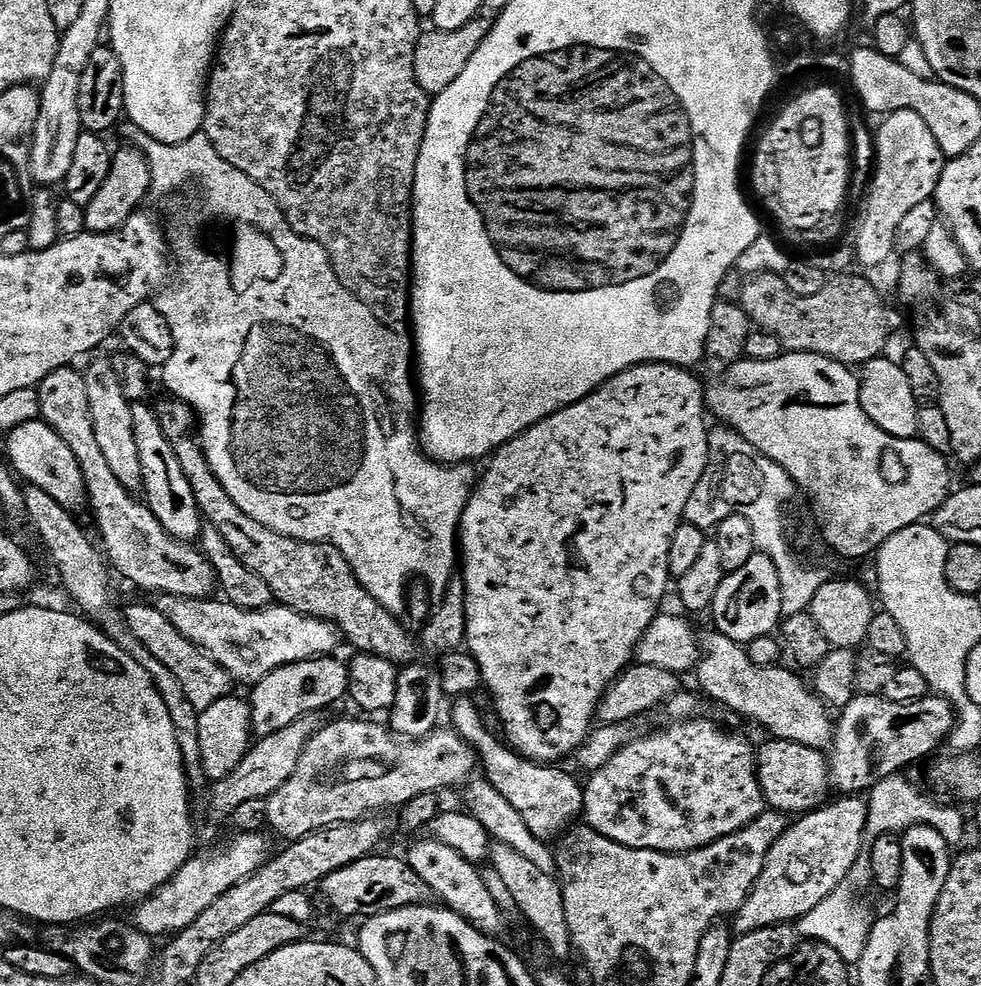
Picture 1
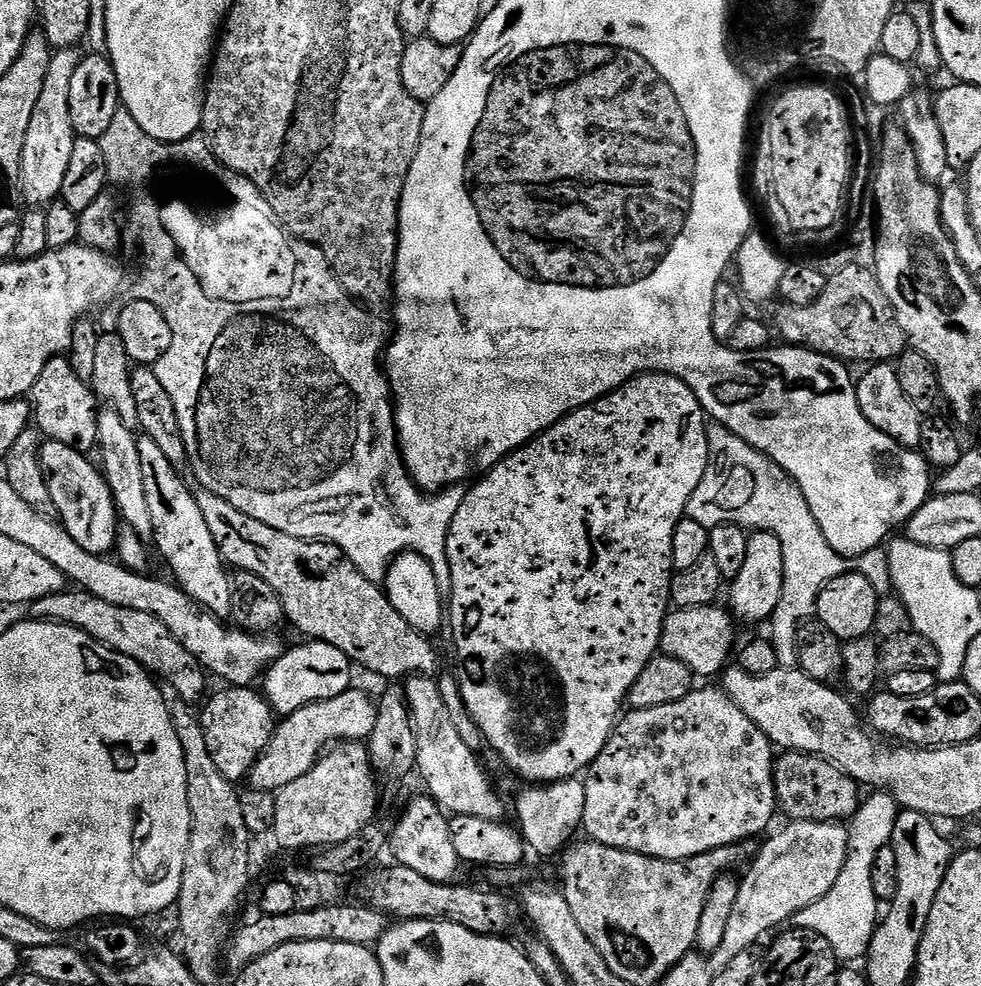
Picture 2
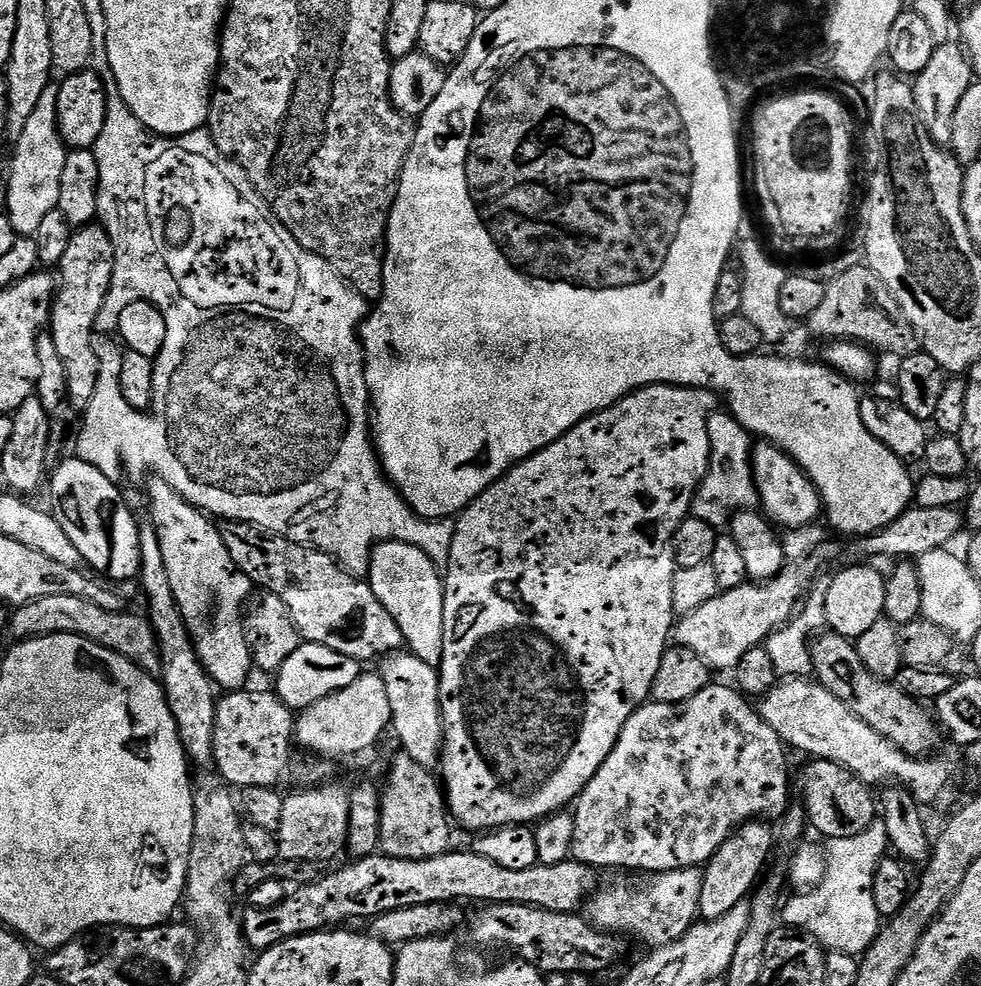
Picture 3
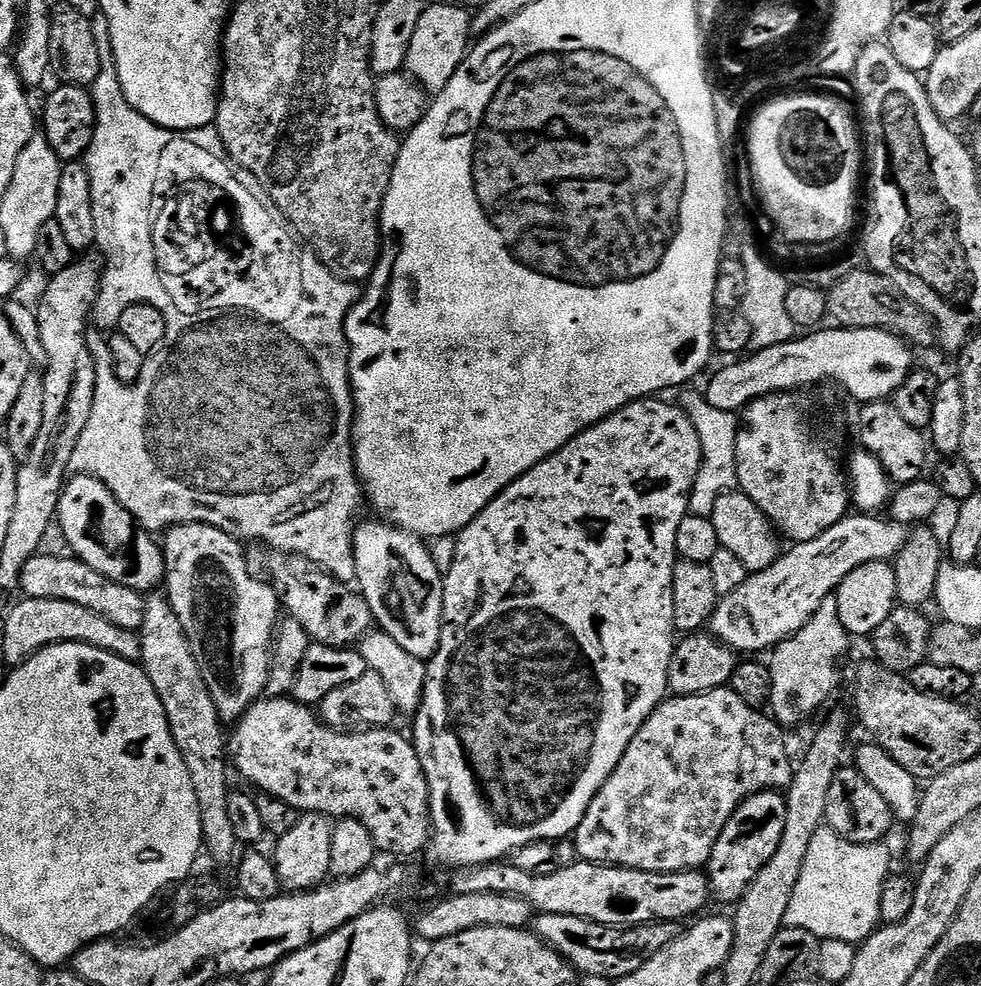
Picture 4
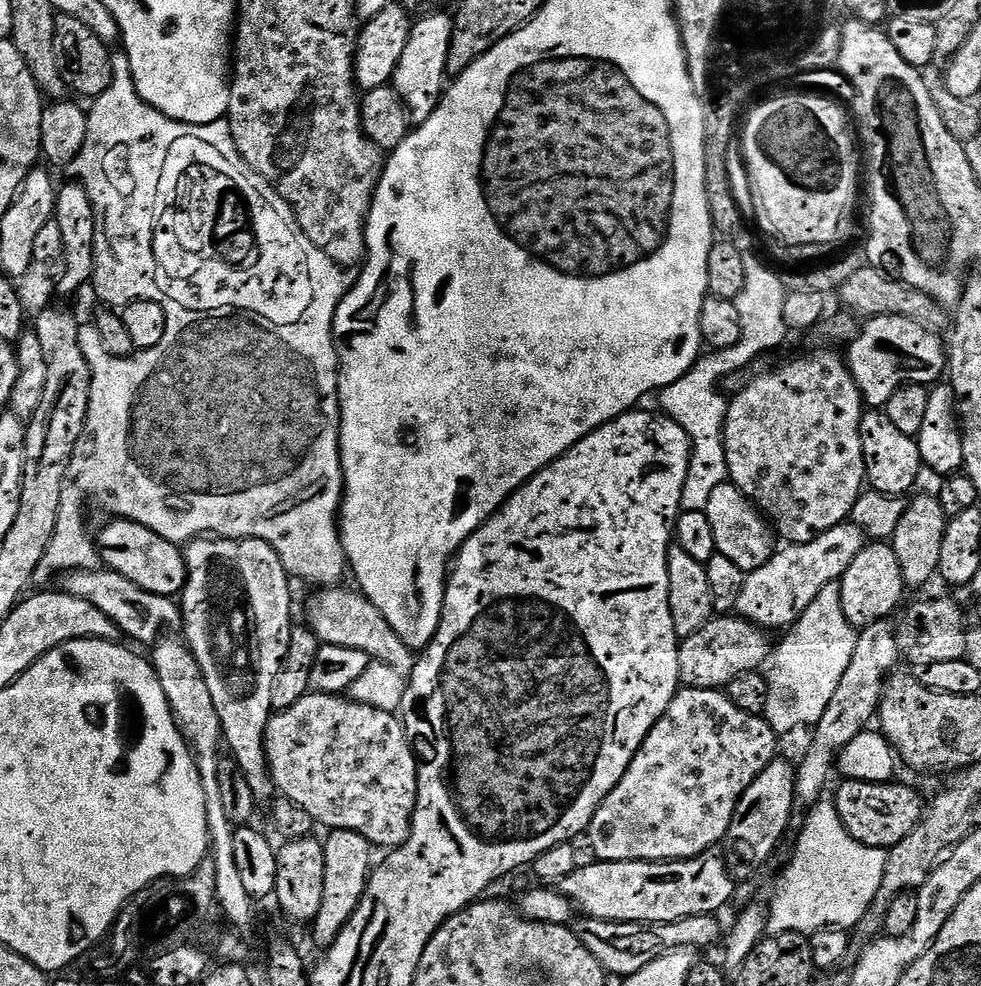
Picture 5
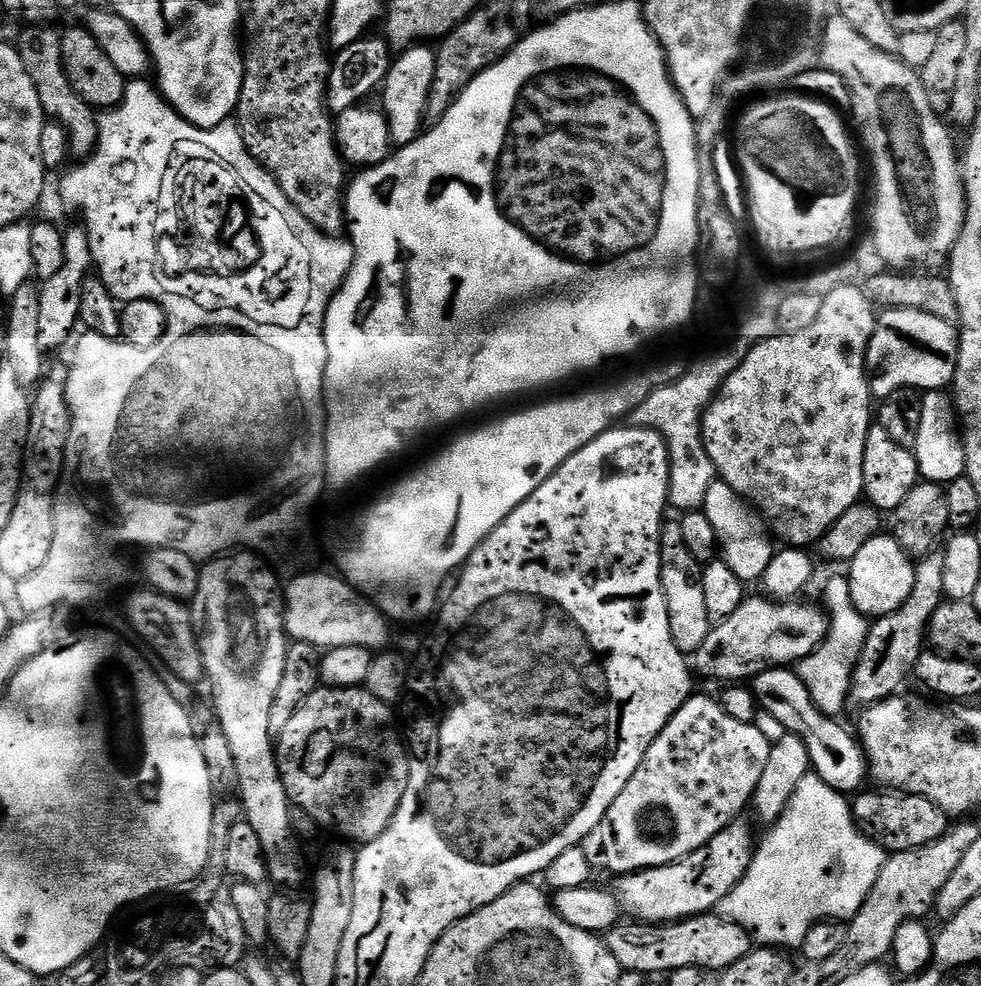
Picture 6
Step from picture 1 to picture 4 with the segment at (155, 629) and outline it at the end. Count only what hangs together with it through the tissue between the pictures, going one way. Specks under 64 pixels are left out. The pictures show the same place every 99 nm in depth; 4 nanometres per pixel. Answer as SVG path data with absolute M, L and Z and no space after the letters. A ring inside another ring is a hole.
M50 598L21 599L20 604L14 606L14 614L6 618L6 642L2 646L5 662L8 666L19 666L51 644L89 644L118 658L135 661L139 661L142 654L140 638L136 632L114 626L114 622L102 618L102 614L94 614L94 610L86 606L78 606L78 602Z

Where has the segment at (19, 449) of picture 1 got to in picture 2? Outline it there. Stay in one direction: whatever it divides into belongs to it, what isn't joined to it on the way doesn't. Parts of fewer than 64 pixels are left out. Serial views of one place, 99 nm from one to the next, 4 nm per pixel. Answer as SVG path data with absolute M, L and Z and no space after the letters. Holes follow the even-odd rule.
M48 440L40 445L41 470L59 523L64 525L70 538L82 546L82 550L95 556L107 557L116 546L118 513L103 471L88 459L85 453L70 446L62 446L62 442Z

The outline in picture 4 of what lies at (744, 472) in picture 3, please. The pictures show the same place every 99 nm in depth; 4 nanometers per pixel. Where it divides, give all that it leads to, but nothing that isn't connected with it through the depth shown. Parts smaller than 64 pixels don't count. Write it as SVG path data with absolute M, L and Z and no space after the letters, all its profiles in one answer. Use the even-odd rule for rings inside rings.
M688 392L681 400L679 407L694 422L694 430L698 430L698 442L702 442L702 462L698 470L698 478L692 487L692 493L688 499L688 511L693 516L711 517L714 510L714 502L727 492L737 491L736 483L736 443L738 442L738 430L740 420L737 413L718 410L718 406L710 406L707 395L696 392Z

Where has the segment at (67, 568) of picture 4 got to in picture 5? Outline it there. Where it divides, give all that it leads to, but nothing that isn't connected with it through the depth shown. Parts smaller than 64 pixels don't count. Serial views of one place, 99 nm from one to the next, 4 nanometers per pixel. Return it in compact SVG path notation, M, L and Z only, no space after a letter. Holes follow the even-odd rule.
M78 568L75 572L63 573L59 580L59 591L74 598L86 598L86 602L98 606L98 610L102 610L106 618L116 623L125 637L129 636L145 646L161 639L162 634L172 630L175 624L177 627L181 623L182 613L175 599L150 594L134 582L130 582L130 578L122 578L122 574L117 572Z

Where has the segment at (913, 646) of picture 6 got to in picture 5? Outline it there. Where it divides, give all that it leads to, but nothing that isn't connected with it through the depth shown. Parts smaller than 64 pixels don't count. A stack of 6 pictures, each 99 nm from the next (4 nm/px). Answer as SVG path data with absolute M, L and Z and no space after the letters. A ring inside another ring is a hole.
M891 619L874 622L857 635L854 658L850 658L850 666L846 669L846 675L842 677L834 698L830 698L830 706L826 706L822 718L811 729L812 741L796 768L796 803L801 809L807 810L821 800L832 772L834 776L840 751L854 742L858 734L865 732L871 725L868 724L871 720L873 723L877 719L884 681L897 671L900 663L896 624Z

